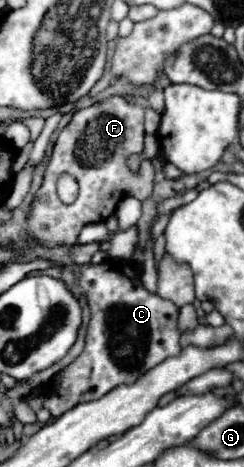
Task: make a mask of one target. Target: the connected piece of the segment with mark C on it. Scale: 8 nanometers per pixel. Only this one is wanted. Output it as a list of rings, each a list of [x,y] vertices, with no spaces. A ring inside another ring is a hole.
[[[110,258],[96,266],[62,266],[62,280],[76,296],[86,294],[92,318],[82,354],[62,372],[60,382],[64,390],[58,382],[46,394],[44,408],[50,408],[50,414],[54,418],[62,416],[84,400],[98,400],[112,388],[138,380],[152,366],[180,354],[180,332],[176,330],[178,308],[172,302],[162,300],[160,296],[150,294],[142,288],[140,268],[136,264]],[[74,270],[80,270],[78,280],[74,278]]]

